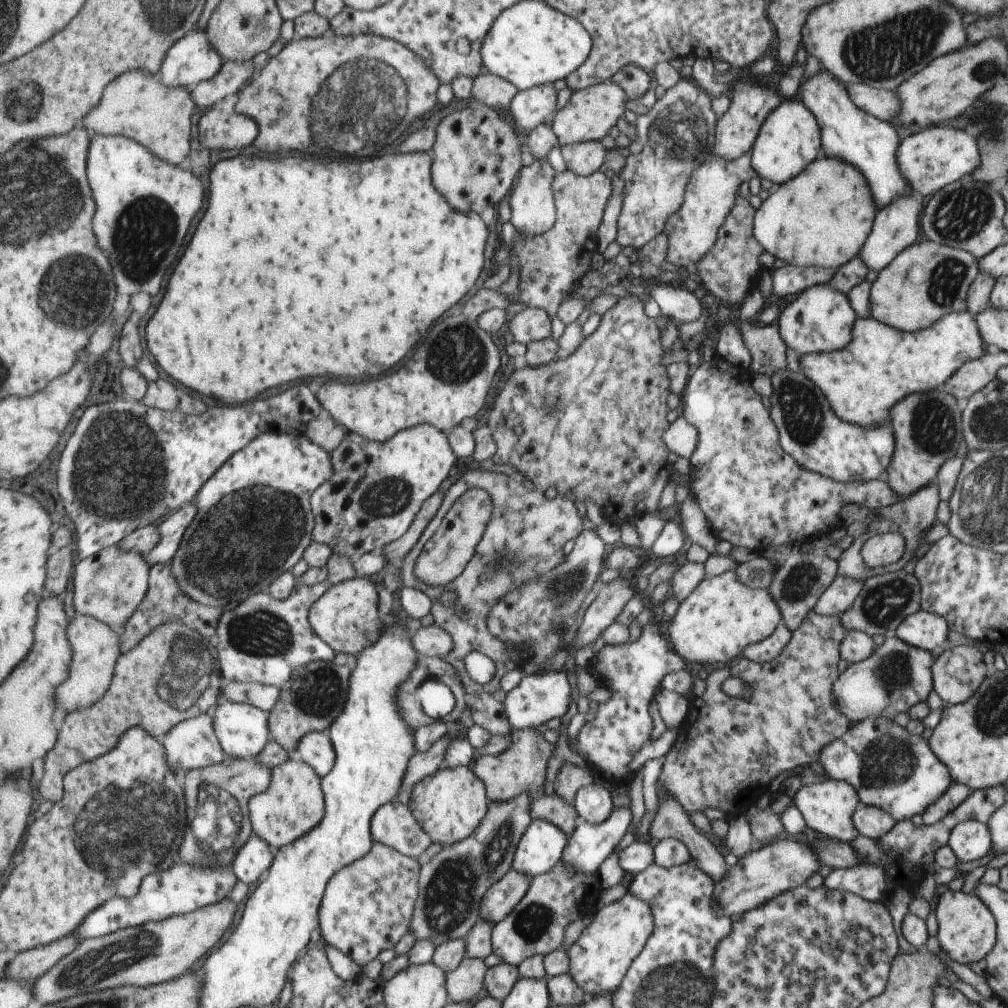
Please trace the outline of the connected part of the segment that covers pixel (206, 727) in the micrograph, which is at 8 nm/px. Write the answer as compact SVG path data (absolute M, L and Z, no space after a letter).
M214 714L183 721L172 729L163 744L176 772L208 768L228 758L216 732Z

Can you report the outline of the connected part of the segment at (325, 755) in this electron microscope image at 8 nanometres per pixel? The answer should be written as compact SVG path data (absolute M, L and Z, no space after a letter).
M312 732L304 736L299 744L298 757L312 764L325 777L336 768L339 759L336 752L335 741L332 740L330 732Z

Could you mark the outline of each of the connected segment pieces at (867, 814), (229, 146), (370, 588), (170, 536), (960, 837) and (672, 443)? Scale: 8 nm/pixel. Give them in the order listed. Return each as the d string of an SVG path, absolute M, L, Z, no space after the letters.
M860 805L853 817L856 828L859 829L860 835L868 838L880 838L888 834L897 821L884 810L876 806Z
M211 109L200 120L200 136L204 146L210 150L244 150L250 148L259 139L261 130L255 117L235 111L230 114L225 110Z
M354 577L334 585L327 595L312 607L311 621L315 631L336 652L348 652L355 656L362 654L366 646L378 643L382 624L378 618L378 592L367 577Z
M195 503L189 504L180 512L173 513L168 517L168 520L164 521L164 524L160 525L160 530L162 530L160 546L145 554L152 566L161 562L170 562L176 558L176 554L180 552L180 548L184 544L188 530L192 528L192 524L198 518L198 512L200 512L200 508Z
M974 820L958 823L952 829L948 842L954 856L960 862L966 863L986 856L992 844L989 826Z
M680 416L672 421L672 426L668 428L663 440L672 452L689 459L699 446L699 430L684 416Z

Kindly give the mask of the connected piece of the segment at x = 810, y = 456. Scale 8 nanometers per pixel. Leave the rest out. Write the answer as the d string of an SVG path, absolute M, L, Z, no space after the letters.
M801 371L774 372L771 383L774 389L769 397L771 415L782 433L780 444L803 468L844 483L868 482L882 477L894 454L893 427L888 419L870 428L840 420L819 385Z

